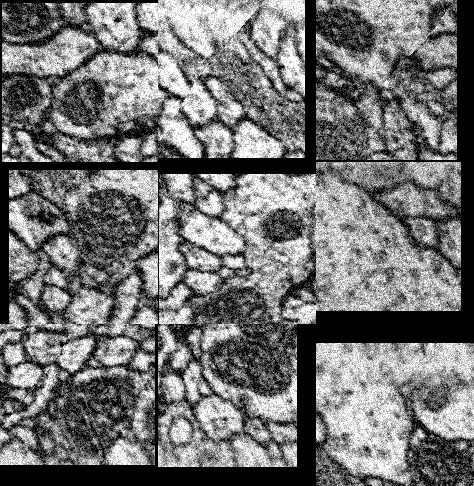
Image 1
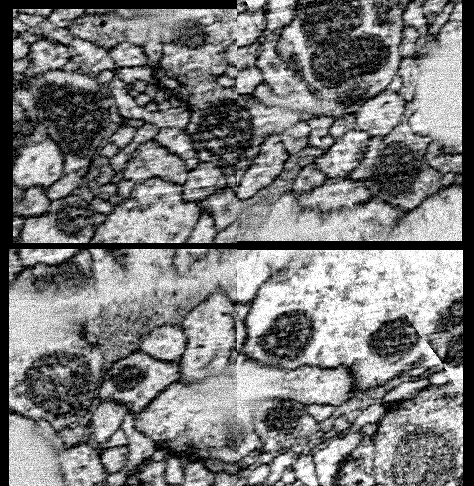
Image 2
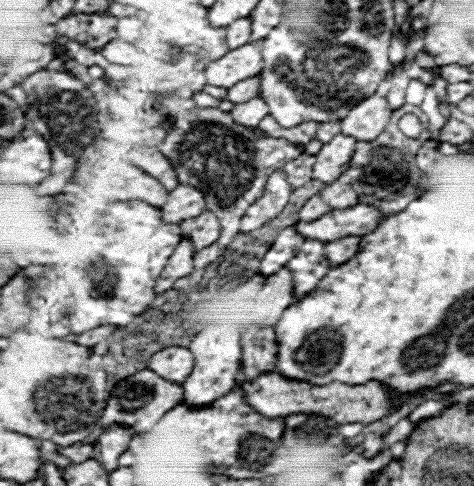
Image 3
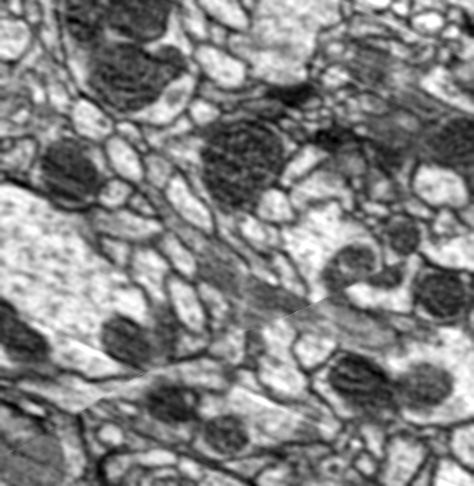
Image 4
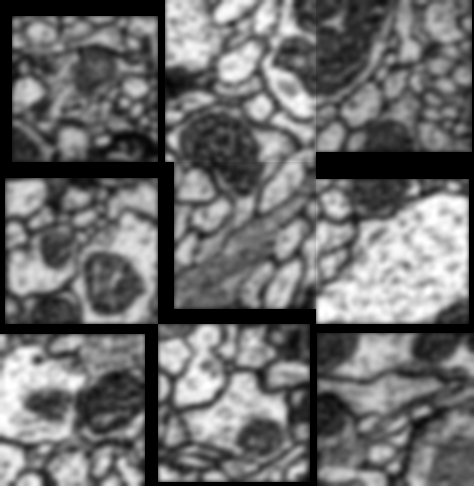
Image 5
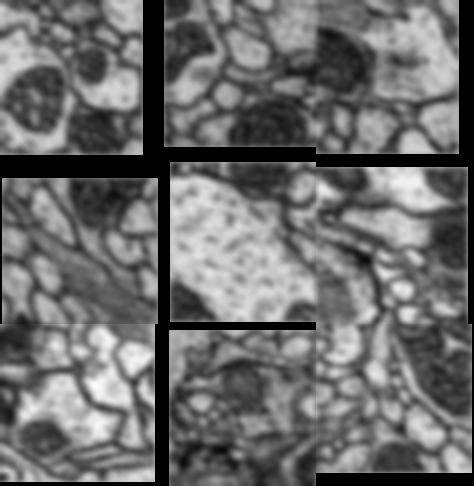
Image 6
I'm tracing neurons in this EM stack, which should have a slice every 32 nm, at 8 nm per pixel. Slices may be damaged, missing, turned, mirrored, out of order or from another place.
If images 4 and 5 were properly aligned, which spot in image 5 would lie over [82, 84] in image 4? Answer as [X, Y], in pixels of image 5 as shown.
[372, 66]

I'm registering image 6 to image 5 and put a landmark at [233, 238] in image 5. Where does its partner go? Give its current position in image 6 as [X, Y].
[100, 269]

